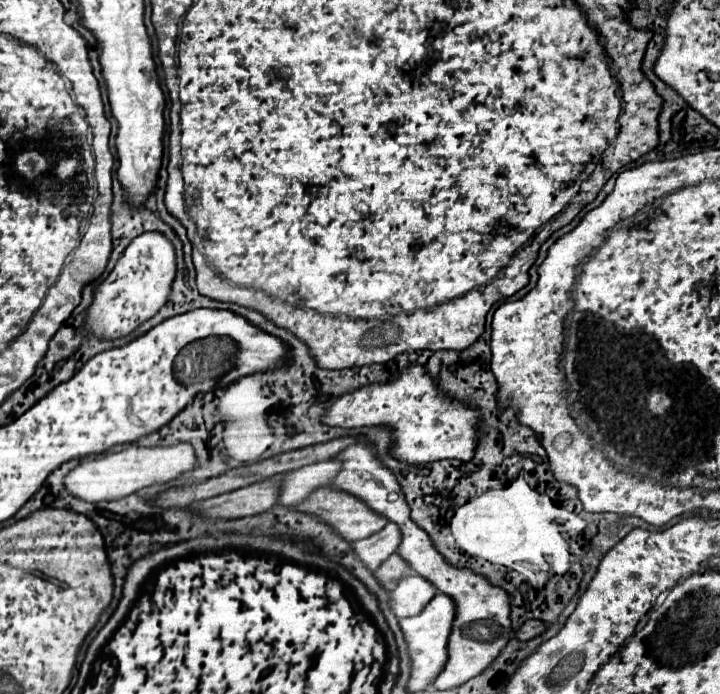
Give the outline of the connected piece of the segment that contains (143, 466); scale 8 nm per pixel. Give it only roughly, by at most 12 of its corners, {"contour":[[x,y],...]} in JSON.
{"contour":[[192,444],[126,446],[76,466],[66,490],[118,500],[196,468]]}

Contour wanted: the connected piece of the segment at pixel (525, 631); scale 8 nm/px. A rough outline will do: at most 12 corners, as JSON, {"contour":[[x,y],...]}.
{"contour":[[528,620],[516,638],[526,642],[546,630],[542,620]]}

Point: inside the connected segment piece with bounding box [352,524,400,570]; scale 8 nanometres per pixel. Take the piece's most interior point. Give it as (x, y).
(373, 550)

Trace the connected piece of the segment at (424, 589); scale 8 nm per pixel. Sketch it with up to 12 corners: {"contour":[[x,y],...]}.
{"contour":[[422,576],[402,578],[390,592],[398,618],[416,616],[436,596]]}

